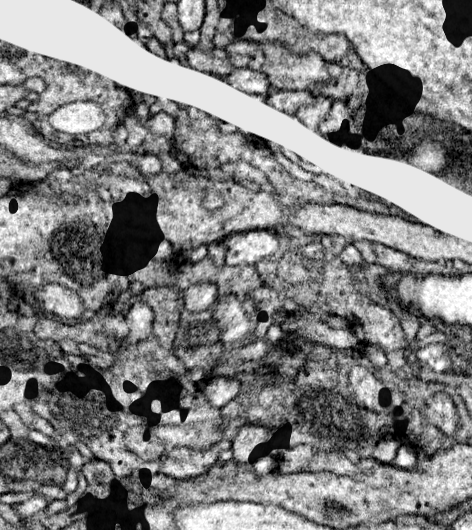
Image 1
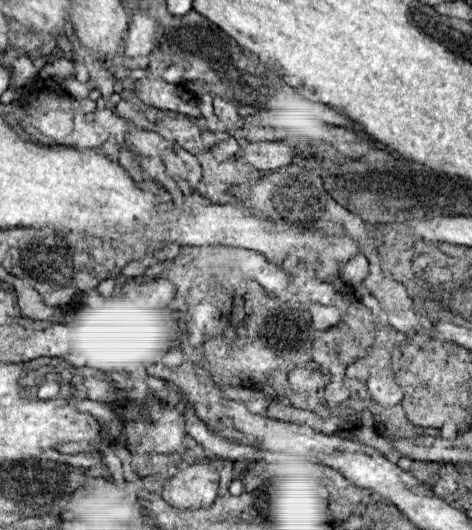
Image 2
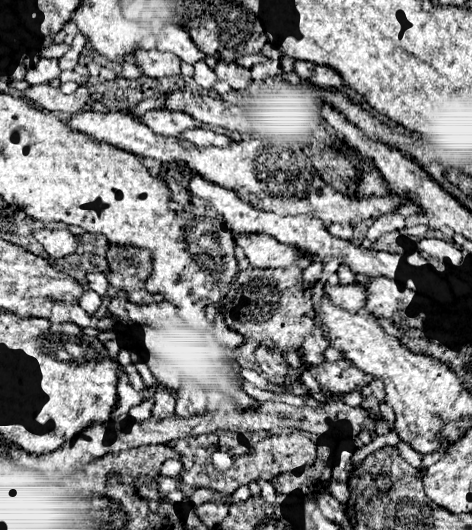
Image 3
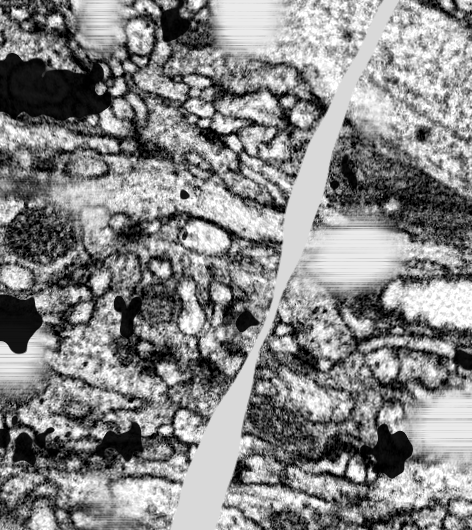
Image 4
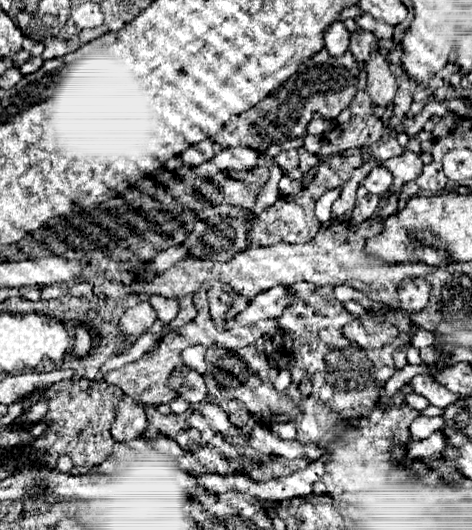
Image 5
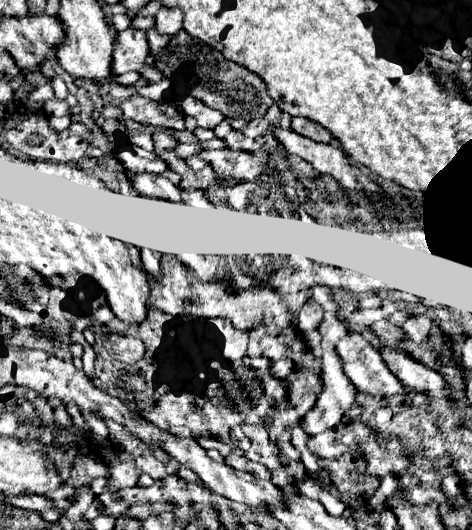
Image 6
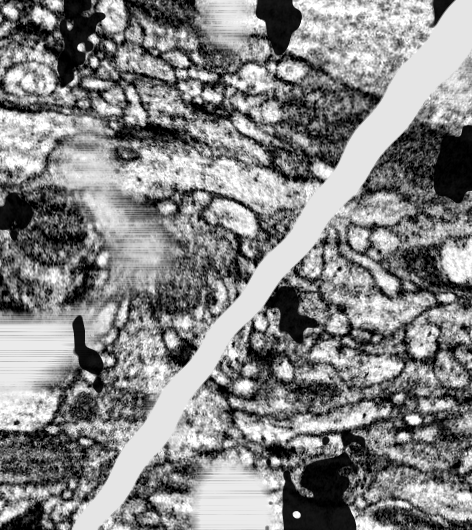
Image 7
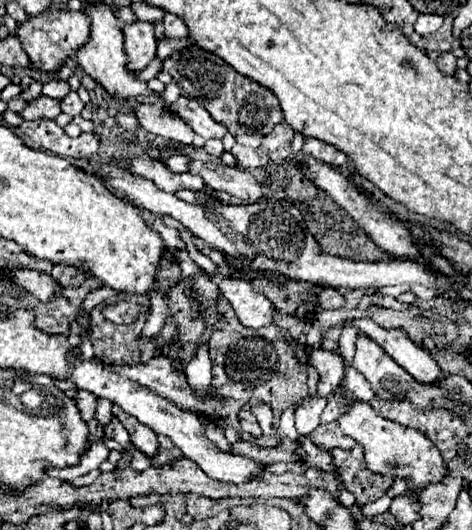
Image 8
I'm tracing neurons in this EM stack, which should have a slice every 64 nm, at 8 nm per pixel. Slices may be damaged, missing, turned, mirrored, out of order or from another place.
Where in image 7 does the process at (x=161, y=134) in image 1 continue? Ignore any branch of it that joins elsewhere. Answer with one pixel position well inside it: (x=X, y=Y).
(x=116, y=96)

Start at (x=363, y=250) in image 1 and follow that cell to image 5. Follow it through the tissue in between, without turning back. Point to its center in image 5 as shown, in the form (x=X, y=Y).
(x=166, y=309)

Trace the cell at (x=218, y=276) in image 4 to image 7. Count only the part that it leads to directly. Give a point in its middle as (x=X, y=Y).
(x=346, y=284)

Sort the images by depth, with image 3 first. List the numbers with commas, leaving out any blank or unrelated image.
3, 8, 6, 2, 5, 7, 4, 1

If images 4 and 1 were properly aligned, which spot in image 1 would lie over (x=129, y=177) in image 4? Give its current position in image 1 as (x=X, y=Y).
(x=172, y=199)

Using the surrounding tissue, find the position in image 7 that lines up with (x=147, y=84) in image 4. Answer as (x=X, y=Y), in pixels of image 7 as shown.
(x=129, y=66)

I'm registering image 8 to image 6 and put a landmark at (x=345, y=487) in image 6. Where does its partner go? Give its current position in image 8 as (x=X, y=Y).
(x=356, y=477)

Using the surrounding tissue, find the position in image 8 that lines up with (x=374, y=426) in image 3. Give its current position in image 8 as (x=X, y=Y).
(x=359, y=494)

